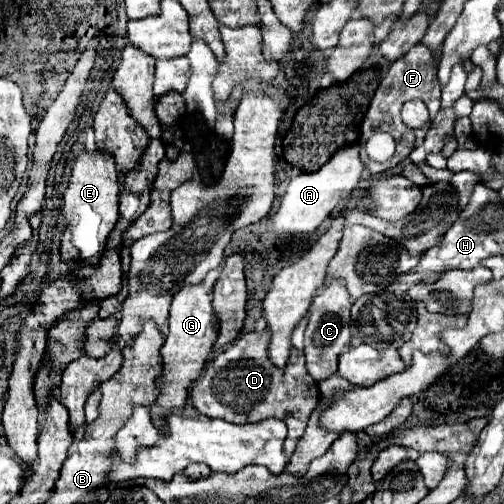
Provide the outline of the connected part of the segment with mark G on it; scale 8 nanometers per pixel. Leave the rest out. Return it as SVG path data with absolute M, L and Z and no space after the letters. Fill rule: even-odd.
M196 283L196 285L184 285L176 291L174 299L172 299L172 307L170 307L170 319L168 319L168 337L166 343L160 351L162 355L162 373L156 381L158 385L158 397L156 397L156 405L164 407L164 409L156 409L156 427L160 429L160 423L164 423L164 415L170 413L172 407L184 407L186 405L186 397L188 397L188 387L192 381L198 379L204 361L218 337L218 317L214 313L212 307L212 293L204 287L204 283Z

